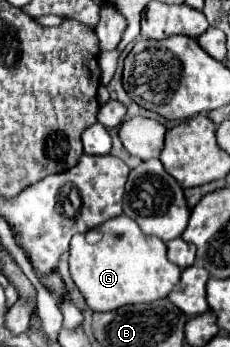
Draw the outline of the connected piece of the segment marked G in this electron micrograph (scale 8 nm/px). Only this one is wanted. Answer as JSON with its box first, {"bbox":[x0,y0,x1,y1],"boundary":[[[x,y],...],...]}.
{"bbox":[68,214,180,312],"boundary":[[[122,214],[100,224],[96,232],[100,232],[96,242],[88,242],[86,234],[76,234],[72,238],[68,258],[72,280],[94,312],[108,312],[124,304],[160,300],[166,298],[178,284],[180,268],[168,262],[164,242],[156,236],[146,236],[132,218]]]}

